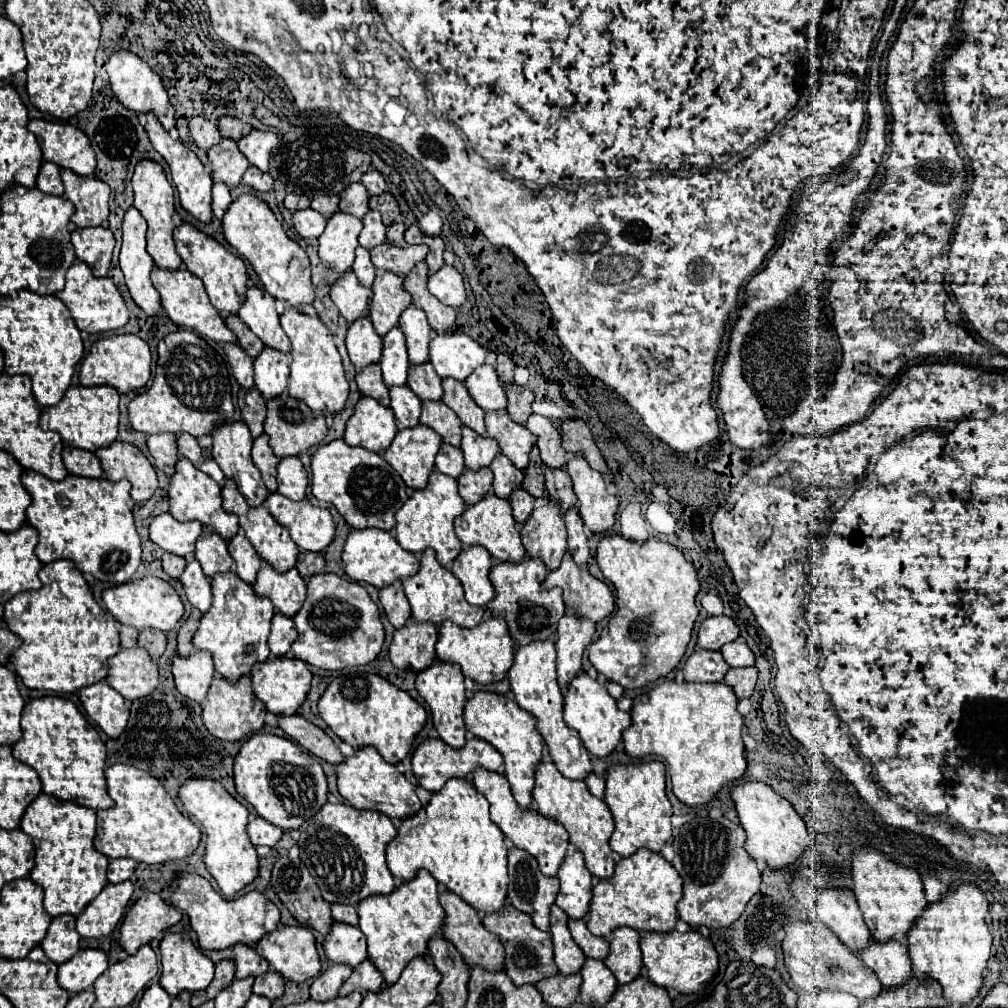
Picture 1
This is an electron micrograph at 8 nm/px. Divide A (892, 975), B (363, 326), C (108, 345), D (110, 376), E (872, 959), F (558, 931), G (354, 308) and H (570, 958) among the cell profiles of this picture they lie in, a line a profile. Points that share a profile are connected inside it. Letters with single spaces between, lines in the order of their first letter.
A E
B
C D
F H
G

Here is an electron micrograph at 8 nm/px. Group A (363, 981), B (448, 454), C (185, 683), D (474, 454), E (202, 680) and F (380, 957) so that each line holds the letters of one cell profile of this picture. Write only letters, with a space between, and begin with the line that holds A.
A
B
C E
D
F

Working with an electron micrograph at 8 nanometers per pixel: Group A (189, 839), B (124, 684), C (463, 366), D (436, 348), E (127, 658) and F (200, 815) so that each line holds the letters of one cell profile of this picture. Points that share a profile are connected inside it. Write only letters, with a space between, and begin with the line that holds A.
A
B E
C D
F

